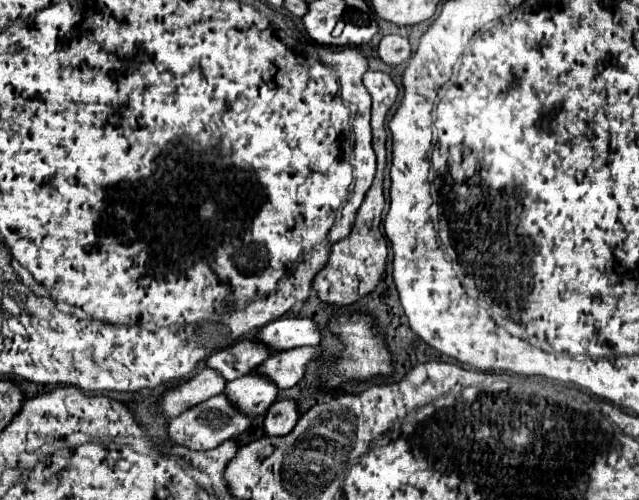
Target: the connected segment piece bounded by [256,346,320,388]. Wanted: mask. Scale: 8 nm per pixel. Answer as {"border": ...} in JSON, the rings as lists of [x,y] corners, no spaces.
{"border":[[[292,348],[292,350],[284,350],[284,352],[274,352],[268,360],[264,360],[264,364],[260,364],[256,370],[268,378],[272,378],[272,382],[278,384],[278,388],[292,388],[296,386],[304,372],[306,366],[314,360],[318,360],[320,352],[318,348]]]}

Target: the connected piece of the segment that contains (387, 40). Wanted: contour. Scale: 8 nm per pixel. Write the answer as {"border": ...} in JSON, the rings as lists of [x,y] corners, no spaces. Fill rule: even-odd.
{"border":[[[384,36],[378,44],[378,54],[386,64],[398,66],[410,58],[412,48],[404,36]]]}

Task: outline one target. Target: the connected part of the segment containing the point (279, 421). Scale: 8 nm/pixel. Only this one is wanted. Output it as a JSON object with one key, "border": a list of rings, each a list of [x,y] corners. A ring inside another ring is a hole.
{"border":[[[278,400],[266,412],[264,430],[270,436],[284,436],[284,434],[292,432],[298,418],[300,418],[300,408],[298,408],[296,400]]]}

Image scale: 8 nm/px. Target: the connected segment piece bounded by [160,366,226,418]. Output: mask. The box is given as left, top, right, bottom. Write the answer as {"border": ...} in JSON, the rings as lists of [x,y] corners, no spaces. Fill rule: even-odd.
{"border":[[[204,366],[192,380],[168,390],[160,406],[164,408],[164,416],[174,418],[208,398],[222,394],[224,388],[226,388],[224,376],[218,370]]]}

